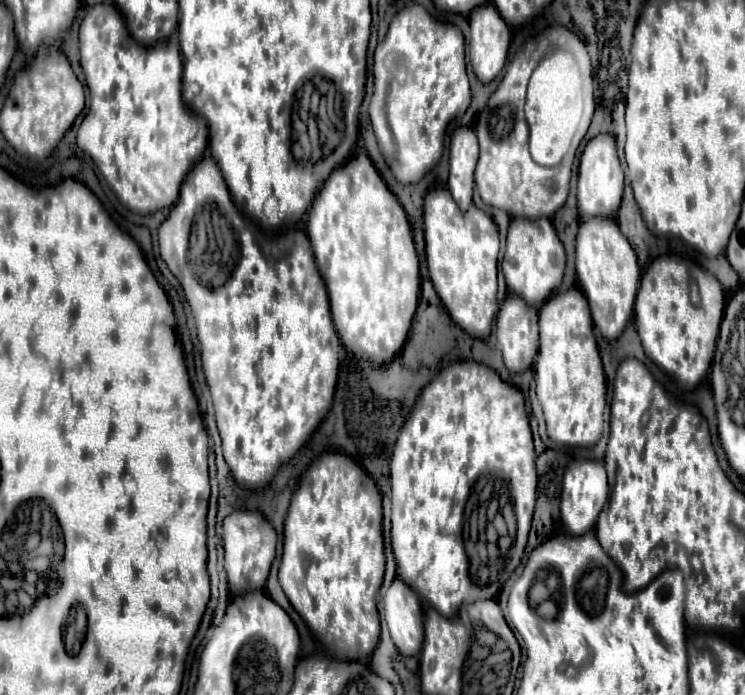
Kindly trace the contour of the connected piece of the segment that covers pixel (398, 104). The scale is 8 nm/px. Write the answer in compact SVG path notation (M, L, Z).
M420 4L402 8L390 22L384 42L376 48L373 78L375 90L369 117L380 152L388 166L400 166L402 182L416 184L440 162L448 122L462 116L470 106L460 28L434 20Z

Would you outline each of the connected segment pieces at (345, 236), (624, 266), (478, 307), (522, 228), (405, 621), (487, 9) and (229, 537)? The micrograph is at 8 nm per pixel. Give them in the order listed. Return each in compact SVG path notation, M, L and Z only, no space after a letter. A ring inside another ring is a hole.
M356 154L324 182L312 202L306 230L318 270L328 288L332 320L344 348L354 356L366 358L374 366L392 362L402 352L412 328L412 318L420 298L420 270L406 212L396 196L386 188L366 154Z
M590 218L580 224L576 236L576 276L592 312L594 326L606 340L618 340L632 318L640 286L640 266L630 242L610 218Z
M446 188L430 190L424 198L424 236L426 260L432 284L446 306L452 320L470 336L486 340L492 330L494 314L498 312L496 300L496 274L498 274L498 228L488 214L478 208L478 220L472 214L458 214L458 206Z
M514 218L510 222L502 272L508 290L520 296L530 308L540 308L550 298L550 294L562 284L564 274L564 246L556 236L550 218L538 218L538 220Z
M400 578L384 596L384 618L390 636L402 656L420 656L424 644L424 612L418 594Z
M492 4L482 6L482 10L474 10L470 14L470 64L474 74L478 76L480 82L488 84L492 82L504 68L506 58L508 58L508 48L510 48L510 28L502 18L498 18L498 12L494 10Z
M238 510L226 516L222 538L224 538L224 568L228 574L230 590L236 594L264 590L272 560L276 556L276 532L272 524L260 512Z

